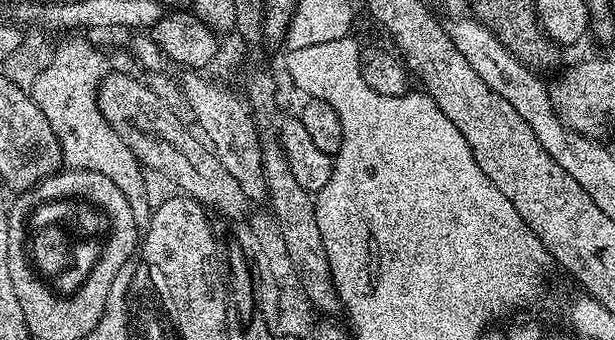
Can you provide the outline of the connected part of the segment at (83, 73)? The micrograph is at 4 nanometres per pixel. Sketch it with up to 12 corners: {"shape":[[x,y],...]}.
{"shape":[[76,37],[30,92],[64,165],[109,176],[137,224],[145,170],[96,101],[110,66]]}

